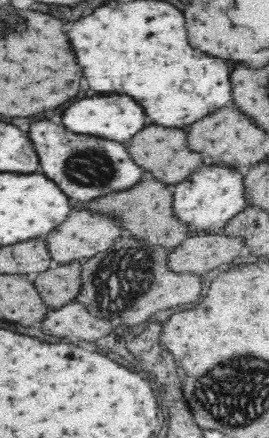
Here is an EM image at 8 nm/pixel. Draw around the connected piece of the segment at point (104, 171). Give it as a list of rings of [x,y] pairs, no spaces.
[[[48,119],[32,123],[28,129],[28,139],[32,141],[44,175],[74,201],[90,201],[114,189],[125,190],[140,181],[142,169],[132,163],[130,155],[126,155],[126,149],[120,143],[88,135],[70,135],[66,127]]]

